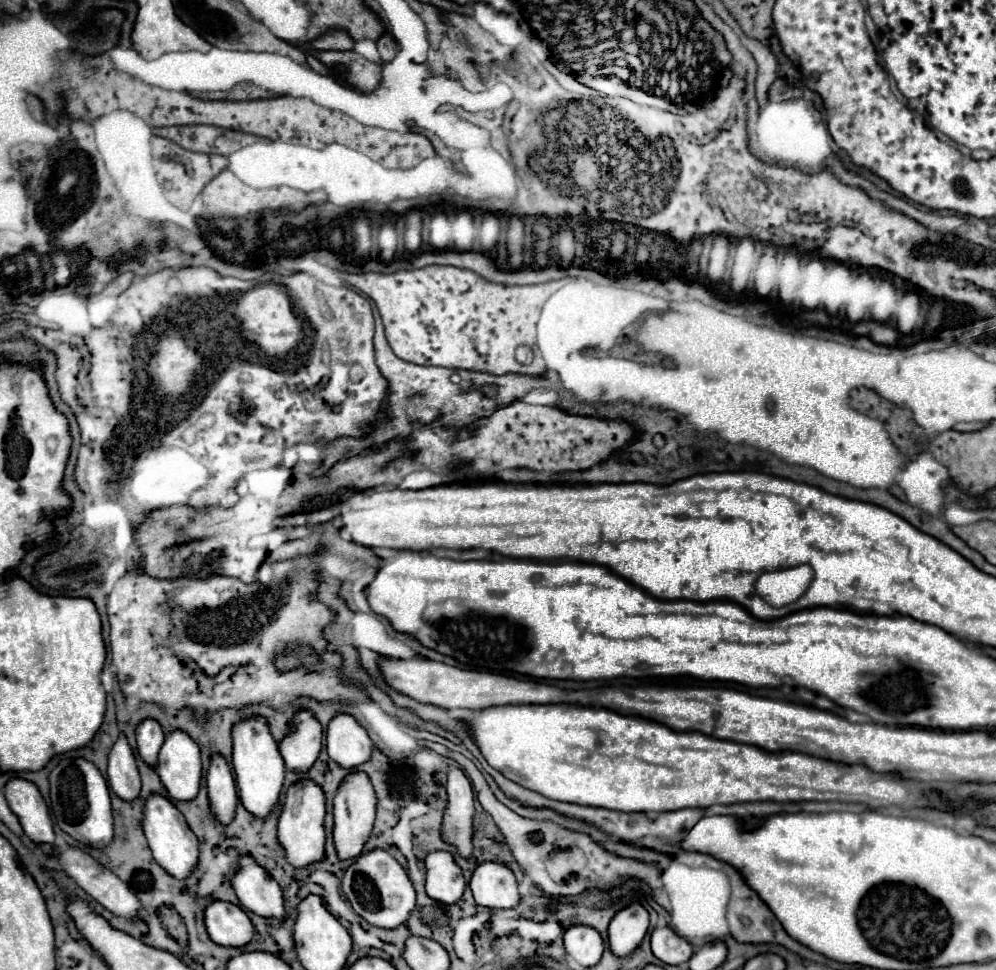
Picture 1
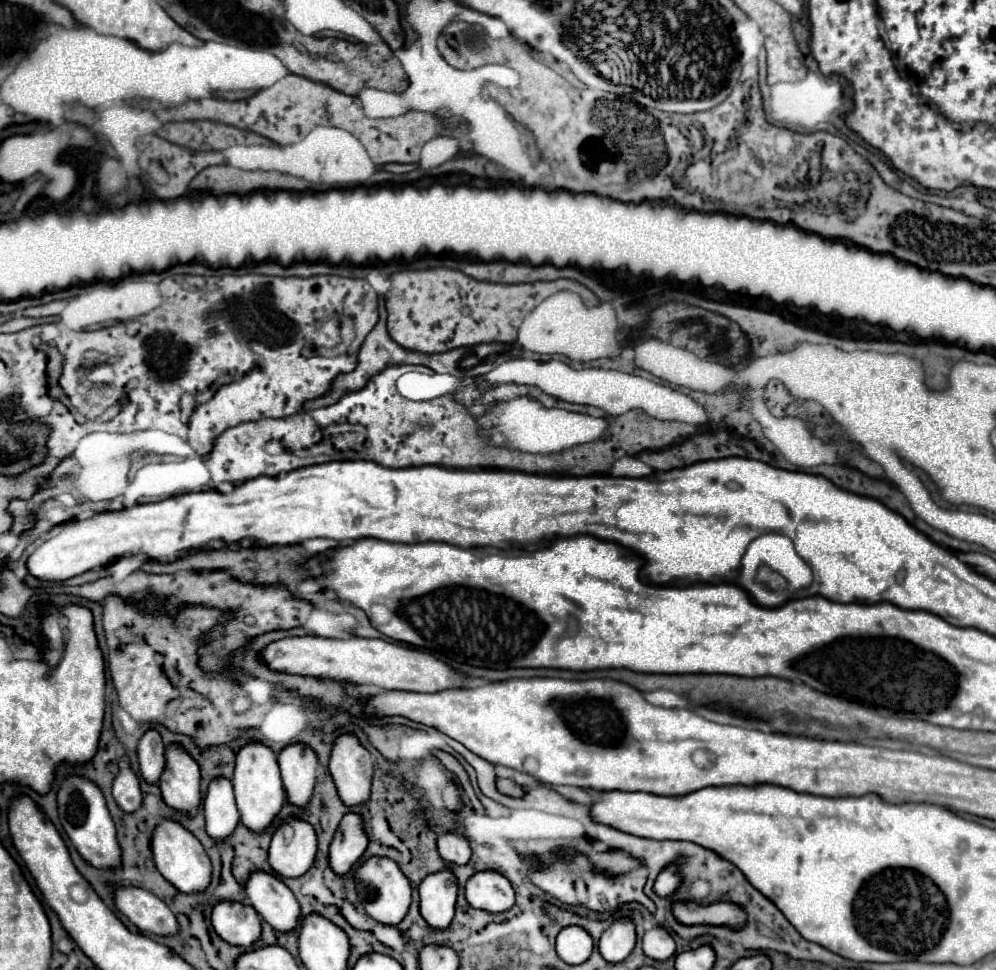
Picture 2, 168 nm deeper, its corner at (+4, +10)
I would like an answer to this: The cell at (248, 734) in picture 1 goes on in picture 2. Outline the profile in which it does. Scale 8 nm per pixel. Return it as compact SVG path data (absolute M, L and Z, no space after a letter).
M247 744L245 748L241 748L235 762L233 786L237 808L241 812L241 824L245 824L251 832L263 832L275 820L285 802L285 790L275 752L263 744Z

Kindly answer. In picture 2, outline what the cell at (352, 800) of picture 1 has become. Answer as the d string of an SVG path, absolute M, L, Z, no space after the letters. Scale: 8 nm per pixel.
M353 812L345 814L331 842L331 852L329 852L331 870L339 876L345 876L363 856L365 848L367 848L367 836L363 832L361 816Z

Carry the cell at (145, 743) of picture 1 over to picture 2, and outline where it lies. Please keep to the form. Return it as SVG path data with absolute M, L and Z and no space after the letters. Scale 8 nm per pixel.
M155 730L145 732L145 736L139 742L137 756L139 756L139 766L145 782L157 784L165 770L165 746L161 742L161 736Z

